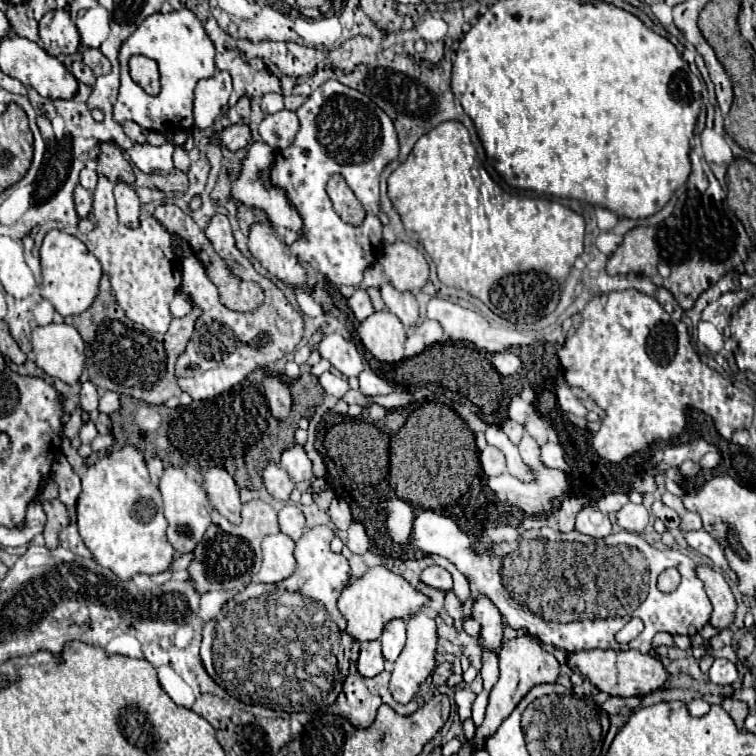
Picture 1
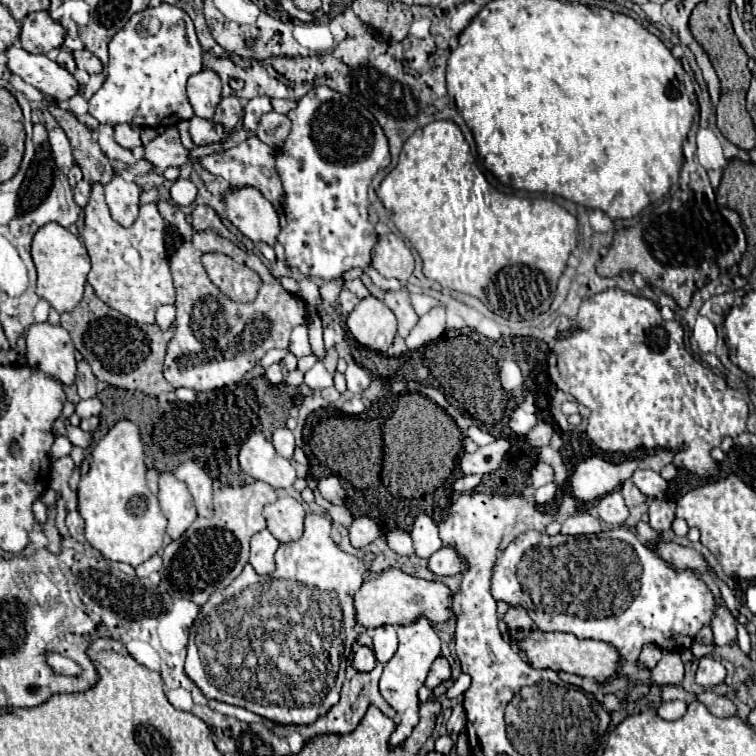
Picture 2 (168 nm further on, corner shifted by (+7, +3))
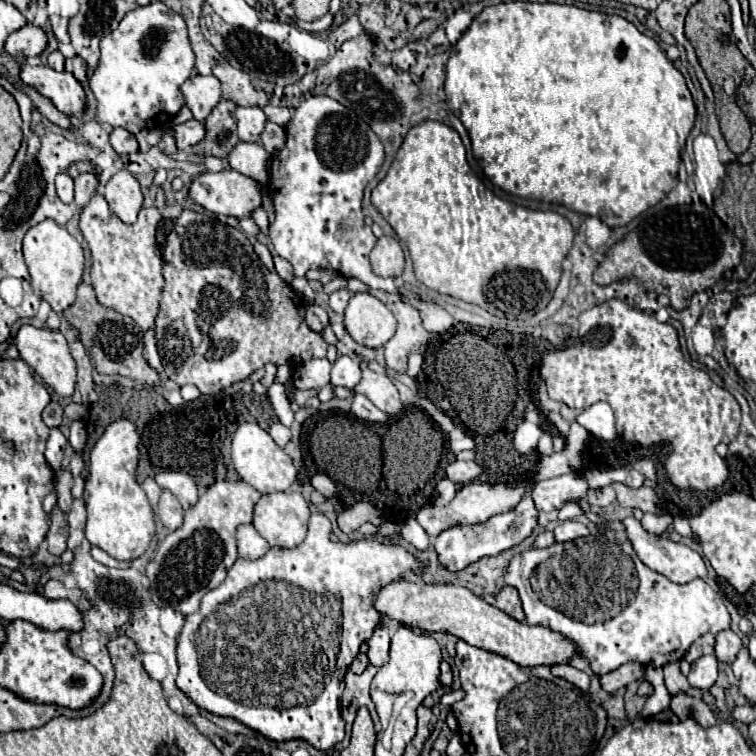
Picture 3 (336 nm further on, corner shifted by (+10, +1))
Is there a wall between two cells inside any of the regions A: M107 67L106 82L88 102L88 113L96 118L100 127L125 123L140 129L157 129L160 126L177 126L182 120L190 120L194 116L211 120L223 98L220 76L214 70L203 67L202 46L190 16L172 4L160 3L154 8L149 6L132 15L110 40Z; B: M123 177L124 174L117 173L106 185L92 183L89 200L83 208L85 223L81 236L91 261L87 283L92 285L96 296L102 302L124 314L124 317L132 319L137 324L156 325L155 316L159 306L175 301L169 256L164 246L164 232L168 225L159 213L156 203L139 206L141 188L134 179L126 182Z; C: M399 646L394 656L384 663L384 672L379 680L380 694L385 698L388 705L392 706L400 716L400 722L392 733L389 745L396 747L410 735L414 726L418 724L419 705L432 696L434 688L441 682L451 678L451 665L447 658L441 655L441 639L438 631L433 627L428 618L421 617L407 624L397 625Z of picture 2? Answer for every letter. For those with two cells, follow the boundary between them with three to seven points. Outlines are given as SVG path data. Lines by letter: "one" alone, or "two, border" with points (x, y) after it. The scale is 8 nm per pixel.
A: two, border (203, 67), (186, 81), (186, 94), (195, 115)
B: two, border (104, 185), (104, 199), (110, 216), (115, 221), (130, 226), (140, 206)
C: two, border (440, 654), (432, 662), (425, 680), (417, 692), (417, 698), (421, 702)

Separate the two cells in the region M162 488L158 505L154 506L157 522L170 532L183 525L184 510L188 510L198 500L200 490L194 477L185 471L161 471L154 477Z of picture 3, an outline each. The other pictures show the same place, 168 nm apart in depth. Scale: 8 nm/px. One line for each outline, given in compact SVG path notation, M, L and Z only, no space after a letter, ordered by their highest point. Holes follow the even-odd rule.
M161 471L154 477L162 490L167 490L179 500L184 510L188 510L198 500L200 490L194 477L185 471Z
M162 490L158 505L154 506L154 508L157 522L164 525L167 532L177 530L183 525L184 508L171 492Z

